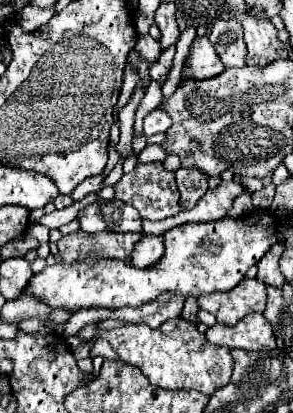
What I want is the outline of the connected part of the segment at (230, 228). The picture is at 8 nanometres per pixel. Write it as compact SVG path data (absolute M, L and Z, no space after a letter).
M254 210L254 216L246 216L246 218L222 218L216 222L202 222L202 224L180 224L174 226L172 230L164 232L164 256L158 260L158 264L140 270L124 260L110 260L110 258L100 258L100 260L74 260L74 262L56 262L52 266L46 266L42 272L34 274L26 286L26 290L22 292L22 296L34 296L38 300L42 300L46 306L50 306L52 310L66 310L66 312L74 312L74 310L82 310L82 308L124 308L124 306L142 306L148 304L152 300L156 300L158 296L170 292L174 296L184 296L184 298L200 298L204 294L212 294L212 292L226 292L232 290L248 272L250 266L254 266L268 250L270 246L276 242L276 226L274 226L274 218L264 212L264 210Z

